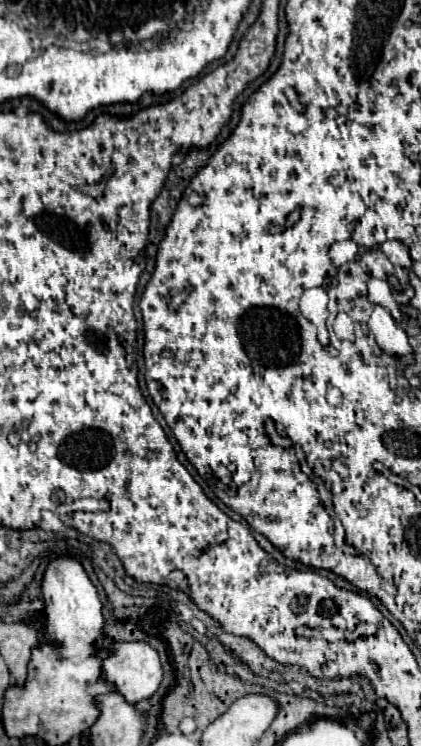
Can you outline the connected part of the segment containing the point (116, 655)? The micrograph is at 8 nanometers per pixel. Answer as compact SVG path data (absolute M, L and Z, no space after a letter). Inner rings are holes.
M126 641L126 643L112 643L112 655L104 659L104 679L112 681L130 703L138 703L142 699L150 699L164 679L164 669L158 651L144 643L144 641Z

